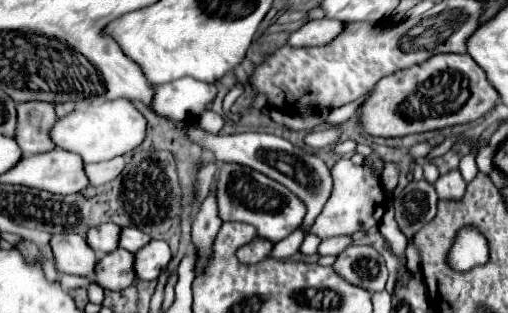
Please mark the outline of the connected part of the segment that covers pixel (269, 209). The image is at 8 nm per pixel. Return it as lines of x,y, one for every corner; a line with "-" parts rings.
221,164
219,166
219,176
217,176
217,204
219,204
219,216
225,222
249,222
257,228
257,236
269,238
271,242
279,242
287,238
291,232
295,232
303,216
307,212
305,204
291,196
291,192
283,186
277,184
275,180
267,178
265,174
251,170
247,166
239,164

